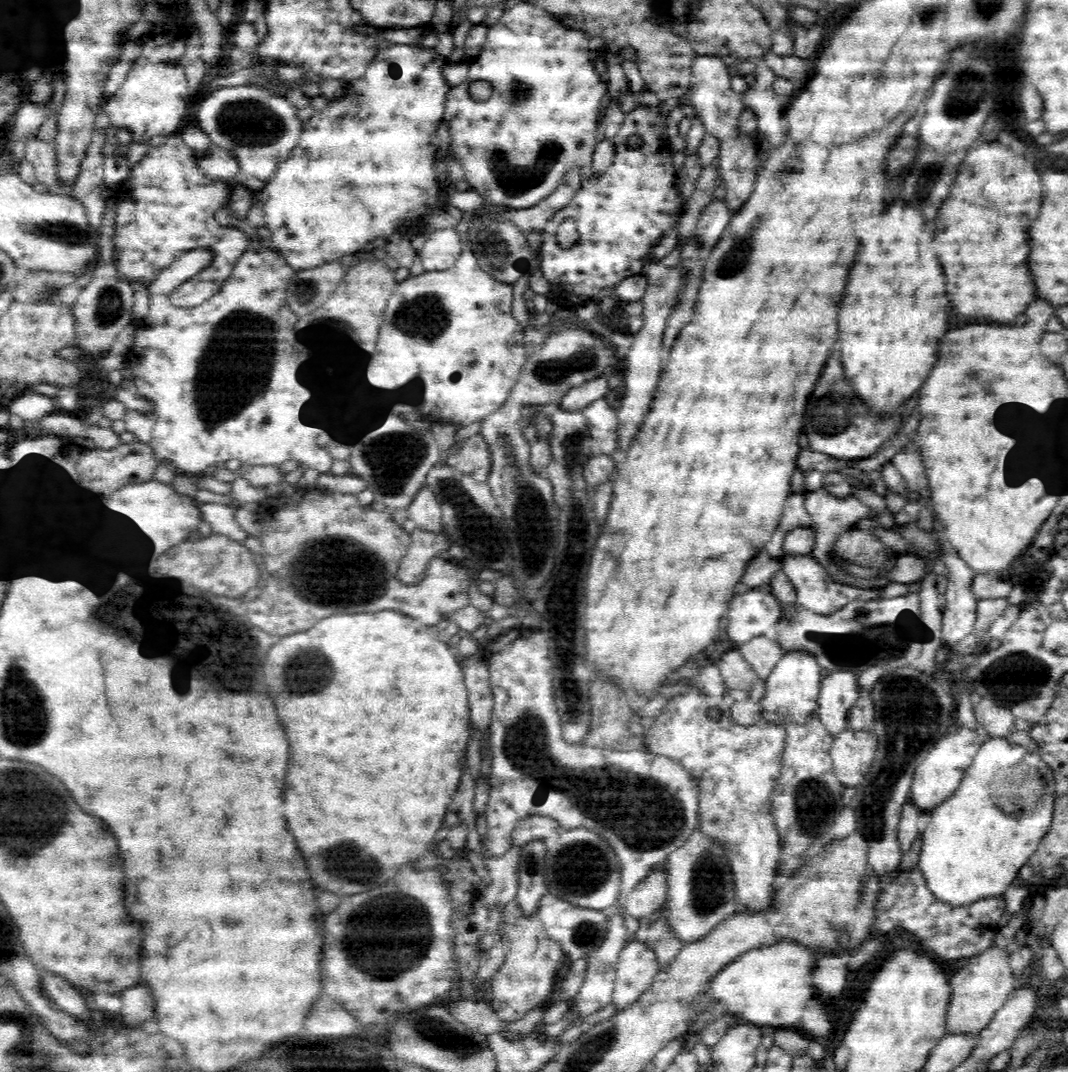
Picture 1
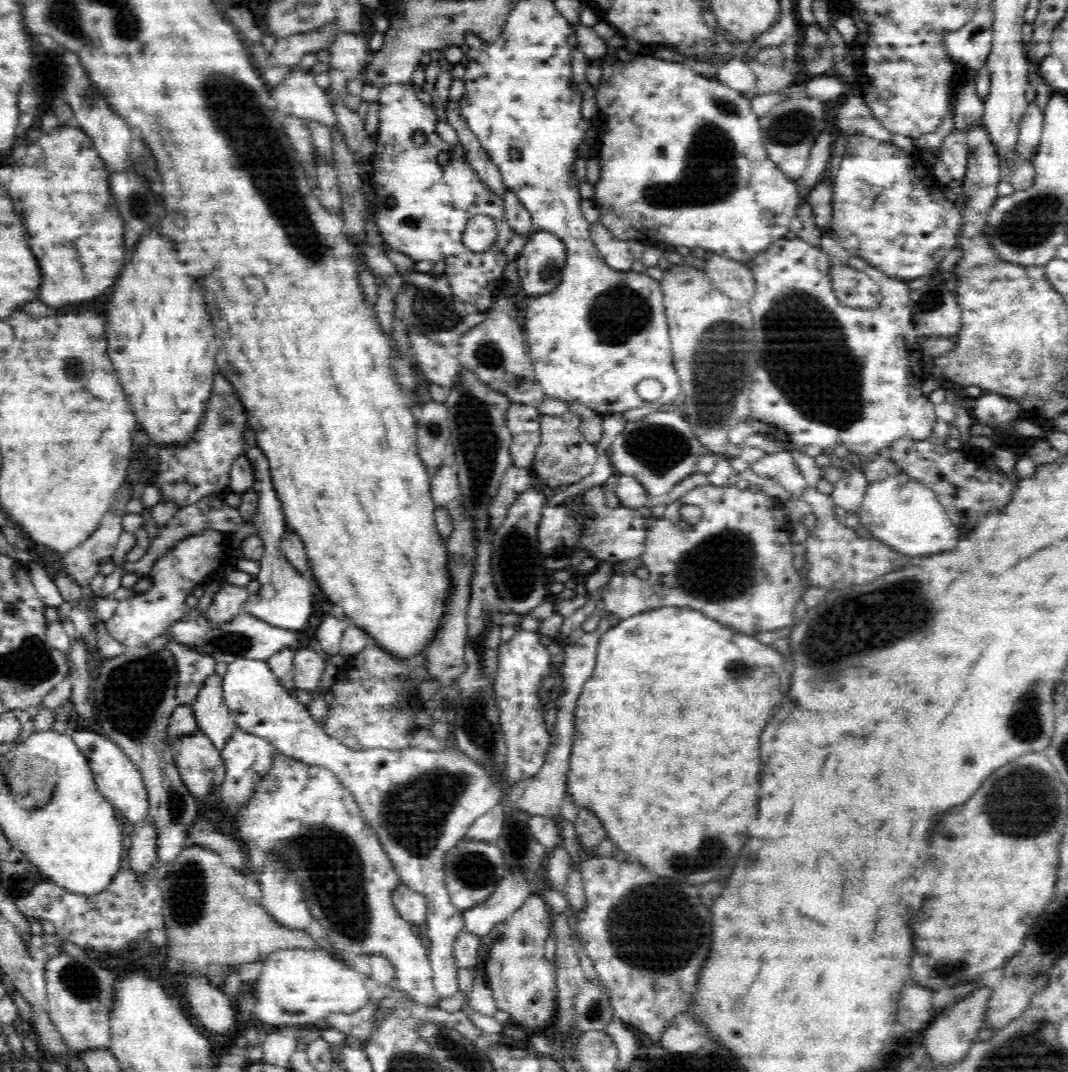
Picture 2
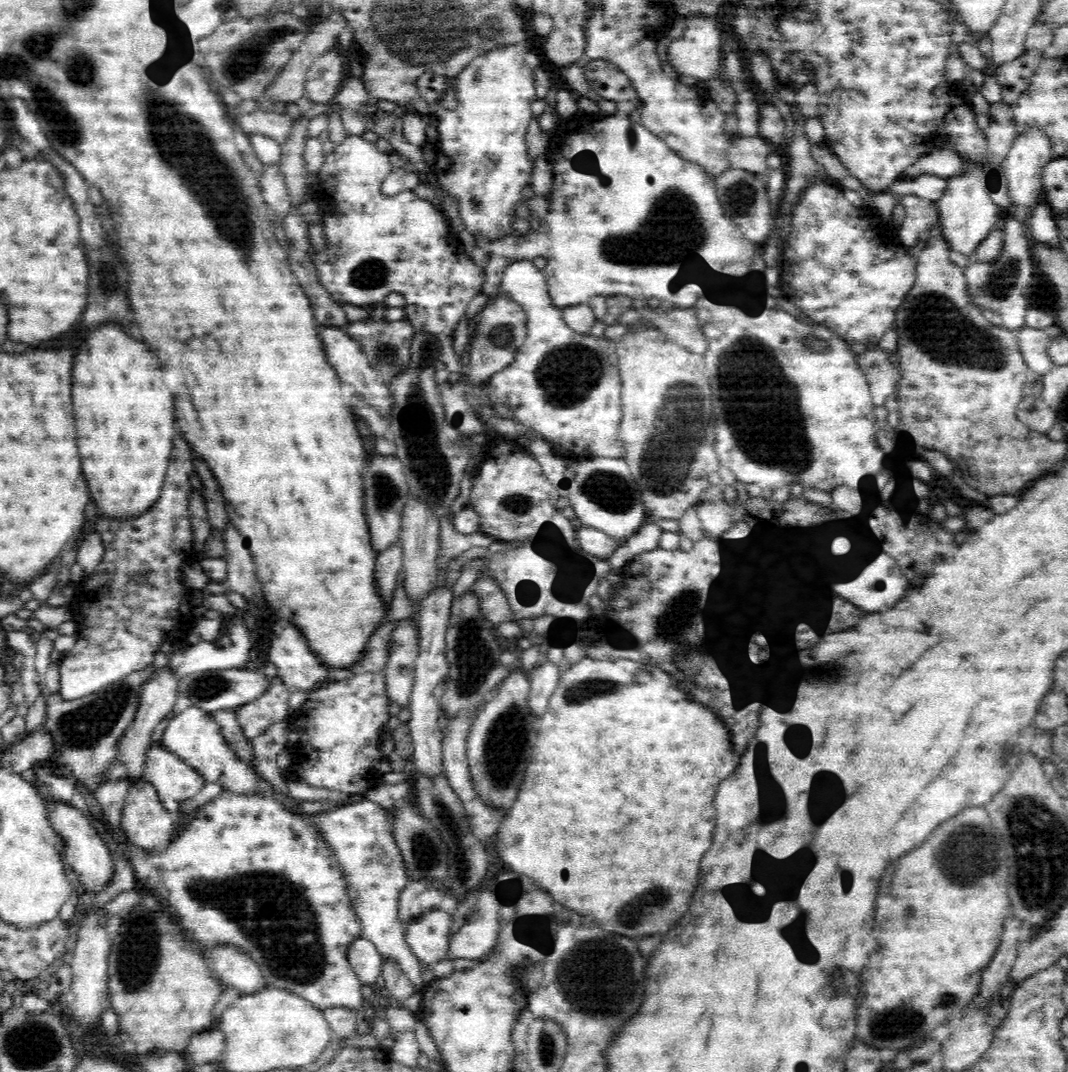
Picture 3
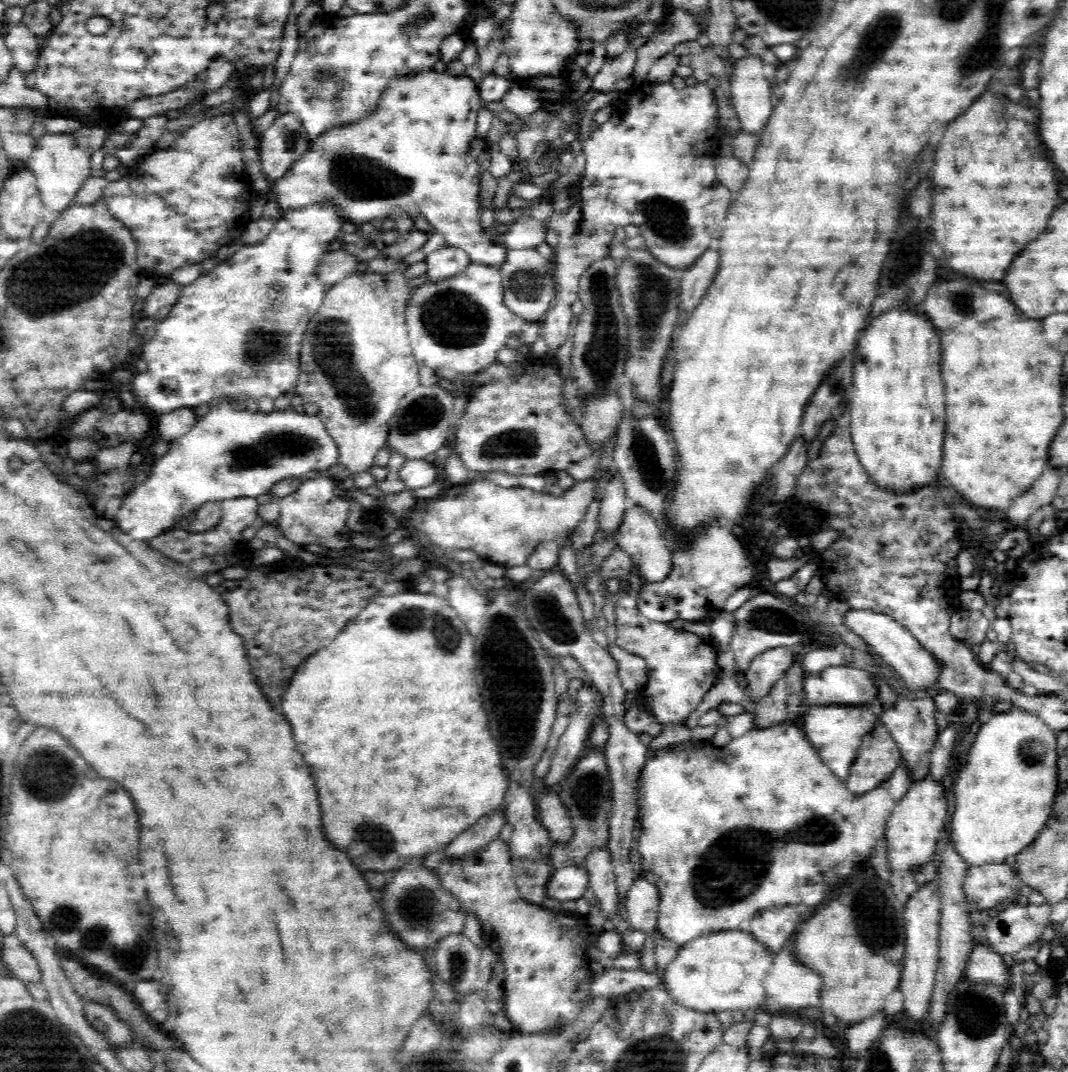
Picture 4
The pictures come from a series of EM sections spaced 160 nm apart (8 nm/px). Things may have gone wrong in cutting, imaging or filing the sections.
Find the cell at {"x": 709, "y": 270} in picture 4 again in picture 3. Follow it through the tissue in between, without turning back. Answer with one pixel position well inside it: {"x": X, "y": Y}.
{"x": 345, "y": 356}

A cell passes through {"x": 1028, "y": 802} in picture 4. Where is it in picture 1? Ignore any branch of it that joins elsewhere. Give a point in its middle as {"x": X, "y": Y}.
{"x": 969, "y": 851}

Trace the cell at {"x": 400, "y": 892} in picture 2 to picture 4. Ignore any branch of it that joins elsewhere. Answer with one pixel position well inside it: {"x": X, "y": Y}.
{"x": 641, "y": 906}

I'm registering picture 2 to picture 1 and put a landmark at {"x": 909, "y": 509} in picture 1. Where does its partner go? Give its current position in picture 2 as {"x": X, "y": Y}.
{"x": 139, "y": 508}

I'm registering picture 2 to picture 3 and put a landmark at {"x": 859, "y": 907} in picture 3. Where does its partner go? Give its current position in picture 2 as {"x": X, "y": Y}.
{"x": 912, "y": 843}

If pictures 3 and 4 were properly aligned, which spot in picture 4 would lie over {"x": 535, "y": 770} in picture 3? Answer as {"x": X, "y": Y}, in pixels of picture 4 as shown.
{"x": 481, "y": 712}

